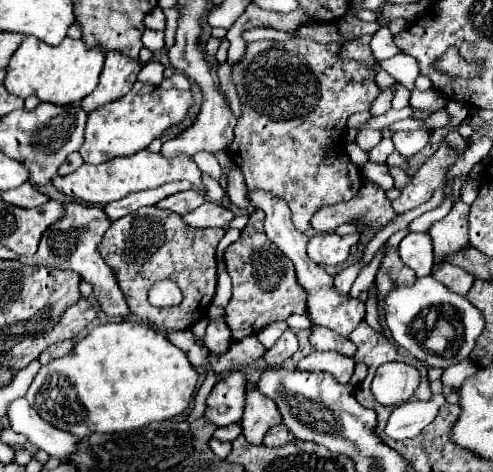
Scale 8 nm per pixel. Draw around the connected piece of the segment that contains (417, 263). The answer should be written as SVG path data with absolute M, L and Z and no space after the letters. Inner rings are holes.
M410 233L406 235L400 245L398 253L402 261L414 269L417 278L430 273L434 263L433 244L428 233Z

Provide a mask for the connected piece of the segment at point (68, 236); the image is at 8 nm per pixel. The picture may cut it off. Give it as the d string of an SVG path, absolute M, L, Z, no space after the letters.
M62 203L62 205L64 205L64 217L46 229L48 235L38 245L38 251L30 257L30 265L44 265L44 267L78 273L84 281L88 281L92 285L94 297L106 315L130 319L132 313L126 305L126 299L124 299L120 287L116 285L116 273L106 265L106 261L98 253L102 235L112 225L110 217L104 213L102 207L90 207L90 205L82 205L82 203Z

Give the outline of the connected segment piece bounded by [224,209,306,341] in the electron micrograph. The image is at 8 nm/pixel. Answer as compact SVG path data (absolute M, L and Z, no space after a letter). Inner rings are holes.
M254 209L240 239L226 249L224 263L232 277L232 299L224 307L224 319L232 331L232 339L238 341L256 335L272 321L306 311L304 289L296 281L292 261L264 233L264 211Z

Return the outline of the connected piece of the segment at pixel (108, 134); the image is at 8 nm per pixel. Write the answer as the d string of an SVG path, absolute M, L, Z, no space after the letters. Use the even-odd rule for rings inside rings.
M136 81L122 99L110 101L88 115L86 137L80 147L80 155L86 163L92 165L106 163L118 155L134 155L136 151L146 149L154 137L162 137L162 133L168 127L180 123L190 105L192 105L190 91L160 89Z

